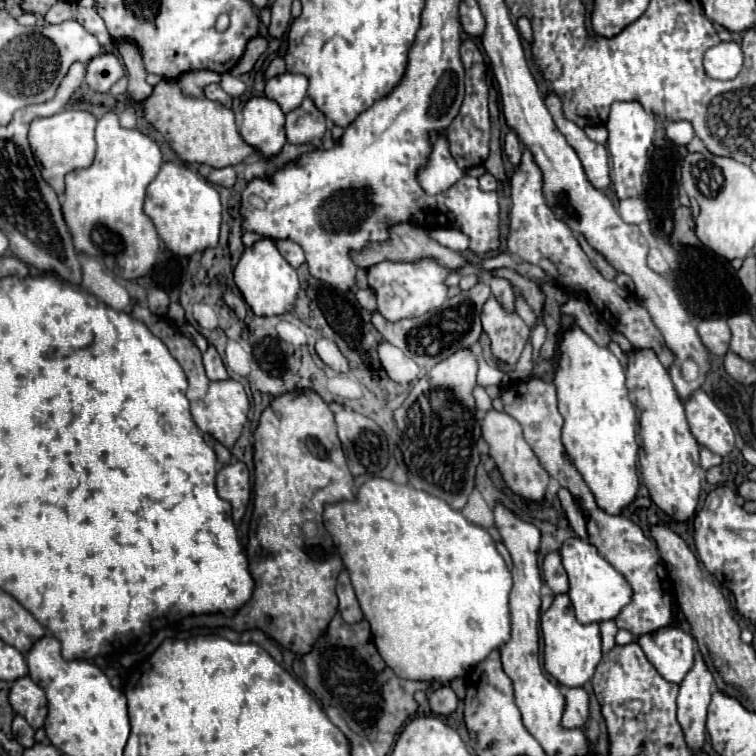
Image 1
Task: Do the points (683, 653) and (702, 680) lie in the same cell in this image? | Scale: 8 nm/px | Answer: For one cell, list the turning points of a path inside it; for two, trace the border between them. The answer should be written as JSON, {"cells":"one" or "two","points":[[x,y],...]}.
{"cells":"two","points":[[680,685],[684,676],[692,668],[697,651]]}

